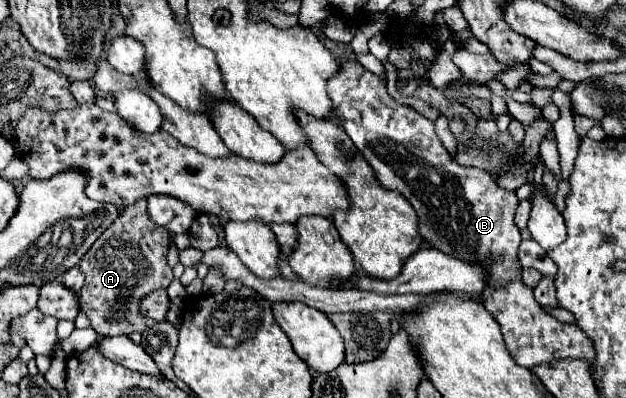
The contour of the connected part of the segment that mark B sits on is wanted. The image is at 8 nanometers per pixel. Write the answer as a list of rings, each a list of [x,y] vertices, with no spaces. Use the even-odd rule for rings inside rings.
[[[340,59],[338,73],[328,79],[328,97],[334,105],[334,115],[370,163],[376,181],[384,185],[384,189],[402,193],[414,207],[422,241],[460,261],[486,267],[488,275],[480,301],[498,321],[512,359],[526,369],[558,359],[586,359],[592,365],[592,341],[578,327],[560,323],[544,313],[532,289],[524,287],[520,279],[518,245],[522,237],[514,225],[514,211],[518,207],[516,193],[502,189],[496,179],[482,169],[454,163],[434,133],[434,121],[408,105],[400,105],[388,93],[384,81],[360,63]]]

